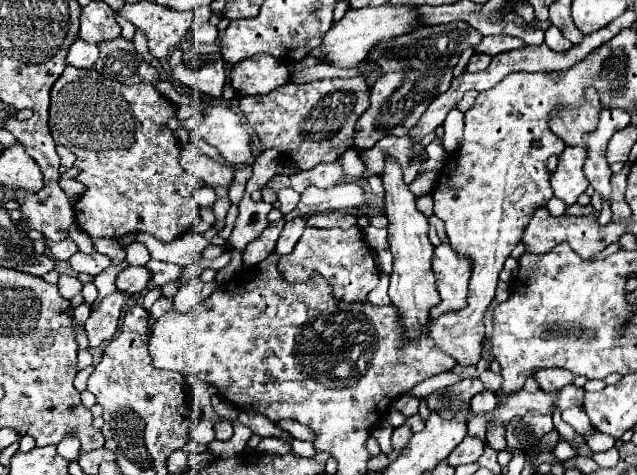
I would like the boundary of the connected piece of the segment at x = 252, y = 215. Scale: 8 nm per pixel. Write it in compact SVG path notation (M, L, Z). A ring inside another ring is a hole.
M245 193L241 203L239 203L239 215L237 215L237 221L233 225L229 245L237 251L243 251L251 241L255 241L263 233L263 229L269 225L267 213L271 209L273 209L273 205L269 205L265 201L255 203Z

